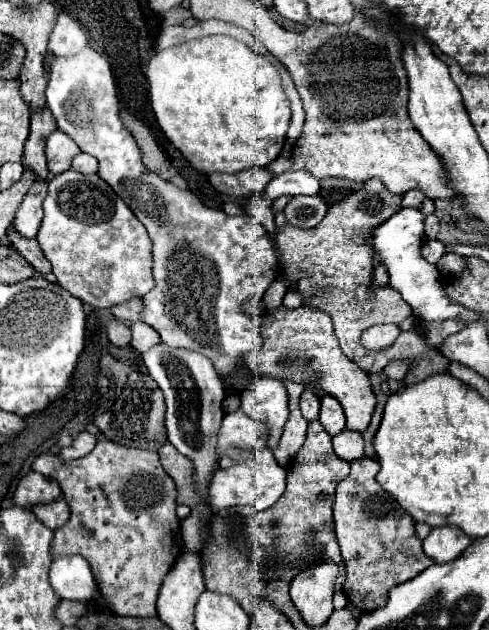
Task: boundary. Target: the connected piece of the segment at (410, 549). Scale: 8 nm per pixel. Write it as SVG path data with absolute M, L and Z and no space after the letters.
M373 458L351 462L351 472L343 482L339 482L333 504L335 534L347 566L343 592L361 612L373 612L385 606L391 586L415 578L433 564L421 548L413 520L409 520L409 516L401 512L397 500L377 484L375 476L379 468L379 462Z

